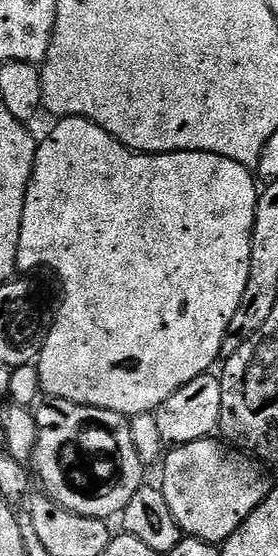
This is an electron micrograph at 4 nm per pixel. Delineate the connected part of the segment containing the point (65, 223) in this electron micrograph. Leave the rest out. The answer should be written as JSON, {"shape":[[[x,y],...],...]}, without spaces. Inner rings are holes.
{"shape":[[[85,117],[60,118],[56,123],[59,124],[44,139],[40,138],[35,148],[35,164],[33,165],[33,173],[25,193],[25,213],[21,217],[21,241],[17,245],[17,265],[20,272],[34,272],[36,269],[39,269],[39,259],[47,259],[47,267],[50,263],[55,263],[55,267],[59,267],[59,271],[63,271],[63,279],[67,279],[67,307],[63,307],[63,315],[53,315],[51,332],[45,335],[45,338],[42,340],[43,348],[37,360],[39,380],[43,386],[42,394],[53,399],[73,401],[82,407],[109,409],[113,413],[121,413],[128,417],[133,415],[150,415],[158,411],[159,406],[165,401],[169,401],[169,397],[173,397],[173,393],[177,393],[177,389],[181,389],[181,385],[189,385],[189,381],[193,381],[193,377],[201,377],[208,374],[214,368],[211,366],[215,362],[217,362],[216,364],[220,362],[223,355],[225,333],[229,329],[229,321],[233,321],[233,313],[237,313],[237,305],[241,305],[241,296],[245,294],[245,285],[249,285],[251,238],[253,237],[253,225],[255,224],[255,210],[259,204],[260,188],[258,186],[255,187],[257,179],[253,174],[252,168],[241,165],[237,161],[229,161],[229,157],[221,157],[217,153],[170,151],[164,155],[142,155],[139,151],[130,151],[125,145],[121,145],[121,141],[117,141],[112,135],[105,133],[105,129],[101,129],[101,125],[97,125]]]}

